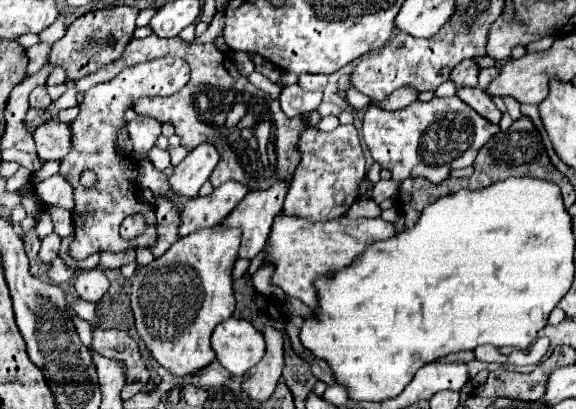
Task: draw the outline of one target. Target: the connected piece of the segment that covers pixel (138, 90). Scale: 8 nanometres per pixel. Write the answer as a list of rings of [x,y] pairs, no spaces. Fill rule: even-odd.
[[[173,56],[157,58],[151,62],[143,62],[137,66],[131,66],[123,70],[117,78],[105,84],[97,84],[87,90],[83,102],[79,104],[79,116],[69,124],[71,128],[71,150],[61,160],[59,174],[69,180],[69,184],[75,188],[75,208],[73,208],[73,242],[69,246],[69,252],[75,260],[85,260],[93,252],[123,252],[127,248],[151,248],[157,242],[157,220],[155,220],[155,208],[149,206],[139,196],[137,176],[139,166],[131,158],[131,154],[121,154],[117,148],[117,132],[127,128],[125,110],[131,108],[131,104],[139,96],[169,96],[175,94],[183,84],[189,80],[189,66]],[[91,168],[99,182],[95,188],[83,188],[79,184],[79,174]],[[135,212],[141,212],[149,224],[147,232],[135,240],[121,240],[119,226],[125,216],[131,216]]]

